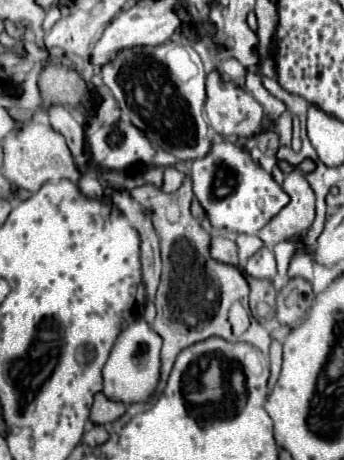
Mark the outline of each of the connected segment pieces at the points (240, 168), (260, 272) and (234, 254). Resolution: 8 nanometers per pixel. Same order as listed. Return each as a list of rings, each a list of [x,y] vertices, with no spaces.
[[[212,141],[208,155],[192,161],[192,185],[212,227],[236,233],[256,235],[290,203],[290,195],[274,181],[272,173],[262,169],[260,163],[250,161],[250,153],[230,141]]]
[[[262,247],[258,253],[254,253],[248,263],[246,263],[246,273],[250,277],[258,277],[258,279],[272,279],[276,275],[276,261],[274,261],[274,253],[268,247]]]
[[[218,235],[212,239],[212,247],[210,247],[210,253],[216,261],[222,261],[222,263],[228,263],[228,265],[236,265],[238,267],[238,249],[236,249],[236,243]]]

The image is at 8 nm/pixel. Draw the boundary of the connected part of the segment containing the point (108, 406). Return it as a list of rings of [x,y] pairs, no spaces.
[[[98,393],[94,399],[94,405],[92,405],[90,421],[92,421],[92,425],[114,423],[116,419],[120,419],[124,415],[124,411],[126,411],[124,403],[114,403],[108,397],[104,397],[102,393]]]

